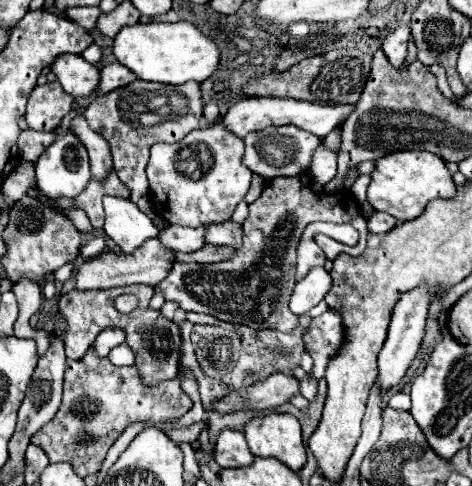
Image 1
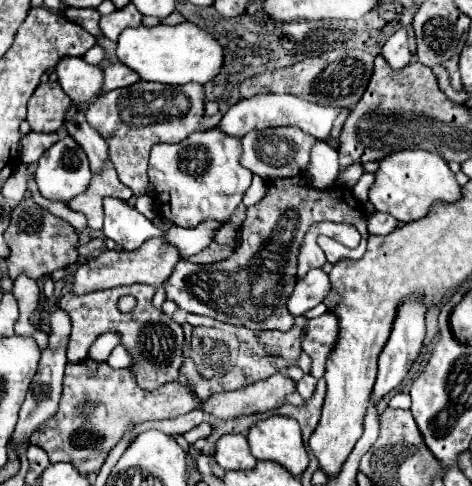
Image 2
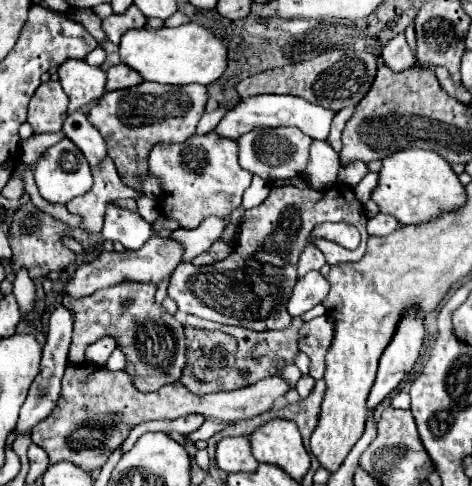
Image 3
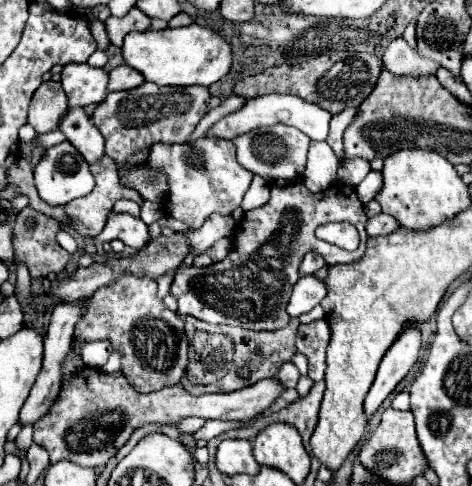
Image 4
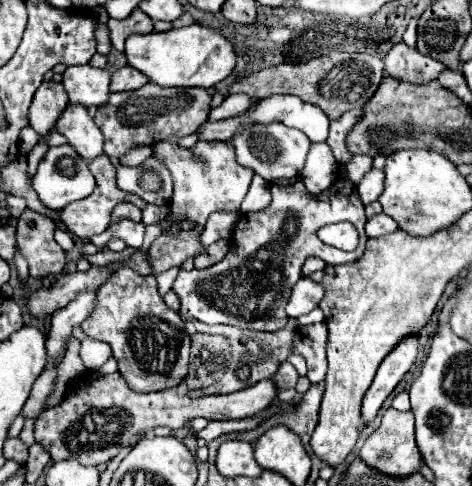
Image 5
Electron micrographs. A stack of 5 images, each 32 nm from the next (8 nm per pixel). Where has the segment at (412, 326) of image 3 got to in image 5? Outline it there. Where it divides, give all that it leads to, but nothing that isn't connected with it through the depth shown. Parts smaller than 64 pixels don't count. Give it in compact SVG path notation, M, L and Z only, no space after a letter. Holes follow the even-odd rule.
M406 336L396 344L396 348L382 360L372 386L368 388L364 402L362 402L362 416L364 422L372 422L376 412L380 410L382 402L388 394L396 388L396 384L404 378L404 374L412 368L418 356L418 336Z

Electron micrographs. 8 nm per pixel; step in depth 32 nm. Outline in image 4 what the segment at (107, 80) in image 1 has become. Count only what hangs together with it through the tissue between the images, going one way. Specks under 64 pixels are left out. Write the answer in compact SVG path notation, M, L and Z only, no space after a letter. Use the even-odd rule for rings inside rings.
M122 64L118 68L112 68L108 72L108 90L114 92L114 90L130 90L130 88L136 88L144 82L144 76L140 76L140 72L132 70L130 66Z

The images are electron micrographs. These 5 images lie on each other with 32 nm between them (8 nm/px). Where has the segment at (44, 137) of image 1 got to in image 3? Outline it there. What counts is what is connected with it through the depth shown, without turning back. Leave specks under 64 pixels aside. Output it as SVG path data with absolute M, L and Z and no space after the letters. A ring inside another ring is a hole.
M56 132L56 134L32 134L27 140L20 142L21 161L28 164L28 166L34 164L44 154L44 150L54 146L62 138L64 138L62 132Z

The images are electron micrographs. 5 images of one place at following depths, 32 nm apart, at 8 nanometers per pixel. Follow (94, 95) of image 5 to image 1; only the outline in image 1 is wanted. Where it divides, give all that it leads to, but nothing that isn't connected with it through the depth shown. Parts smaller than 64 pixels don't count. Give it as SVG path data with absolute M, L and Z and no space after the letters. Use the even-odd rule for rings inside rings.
M72 54L58 56L54 64L50 64L50 70L56 74L62 88L74 98L88 96L98 88L100 72L82 56L72 56Z

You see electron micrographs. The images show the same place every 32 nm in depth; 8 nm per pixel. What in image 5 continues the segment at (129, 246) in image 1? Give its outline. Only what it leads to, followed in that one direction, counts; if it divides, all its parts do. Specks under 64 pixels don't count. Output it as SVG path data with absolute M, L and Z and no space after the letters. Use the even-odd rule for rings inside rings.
M120 218L118 222L110 222L110 226L108 226L102 234L92 236L90 240L92 240L100 250L102 250L102 248L108 244L108 240L112 240L112 238L120 238L120 240L126 242L126 246L140 250L140 248L142 248L142 242L144 242L144 234L146 234L144 222L134 222L134 220L130 220L130 218Z

